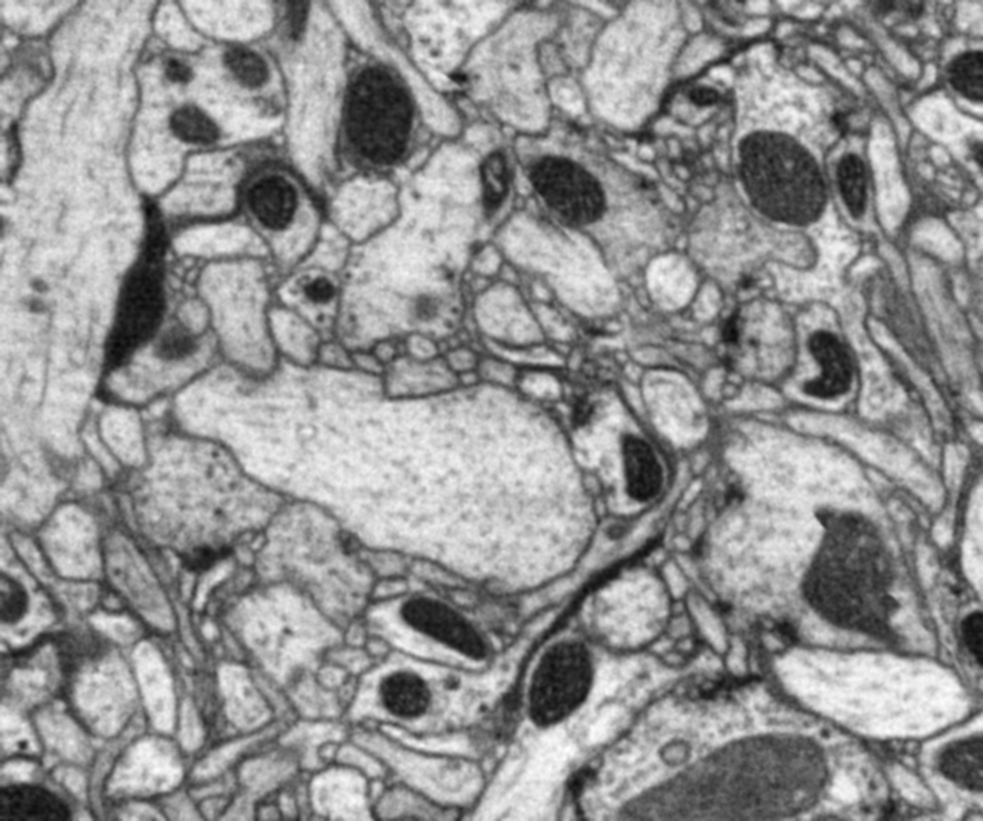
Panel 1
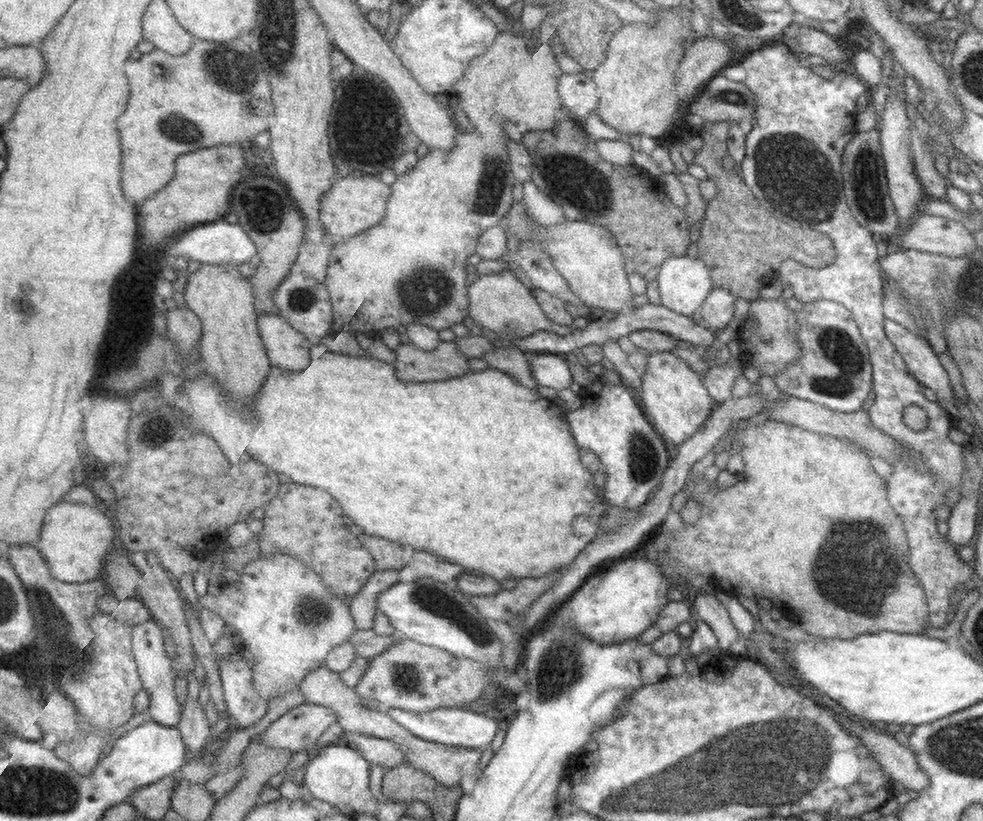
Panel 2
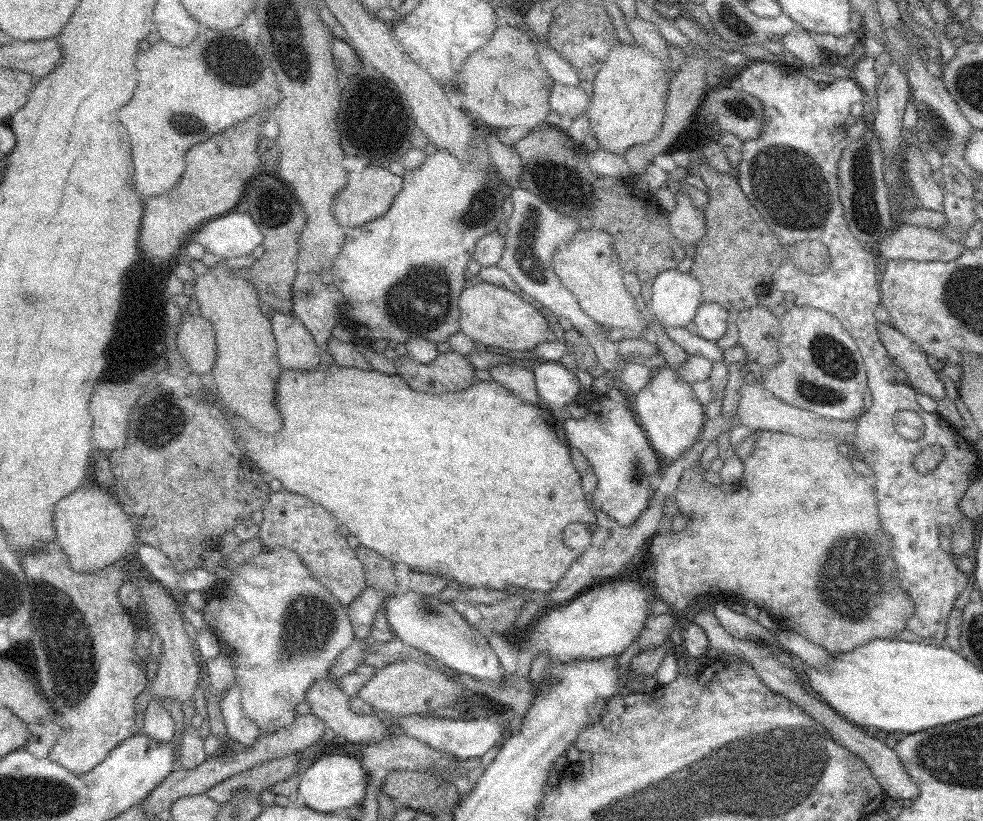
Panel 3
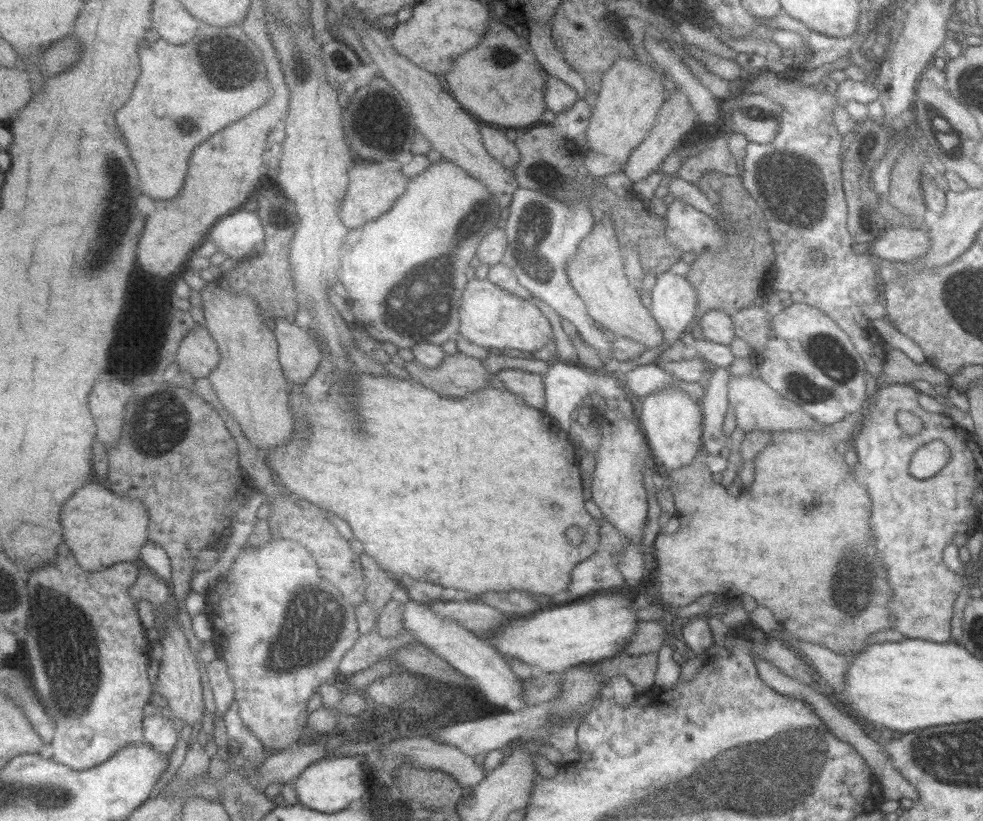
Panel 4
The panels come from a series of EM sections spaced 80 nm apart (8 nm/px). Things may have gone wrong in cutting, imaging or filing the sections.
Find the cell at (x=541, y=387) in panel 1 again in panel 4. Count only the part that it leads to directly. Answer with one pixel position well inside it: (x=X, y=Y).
(x=567, y=386)

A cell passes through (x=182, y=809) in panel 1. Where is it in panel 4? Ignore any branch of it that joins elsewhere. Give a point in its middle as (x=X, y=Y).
(x=206, y=820)

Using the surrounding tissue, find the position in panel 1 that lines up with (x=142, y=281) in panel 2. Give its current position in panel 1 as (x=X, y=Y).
(x=155, y=280)

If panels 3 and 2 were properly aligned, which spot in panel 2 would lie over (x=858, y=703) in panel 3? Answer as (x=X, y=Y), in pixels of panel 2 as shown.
(x=864, y=694)

